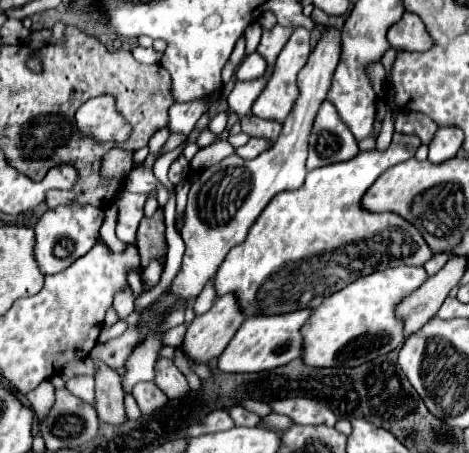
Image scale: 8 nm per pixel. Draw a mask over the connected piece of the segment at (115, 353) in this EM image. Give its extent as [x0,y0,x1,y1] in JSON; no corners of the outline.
[91,326,137,370]

